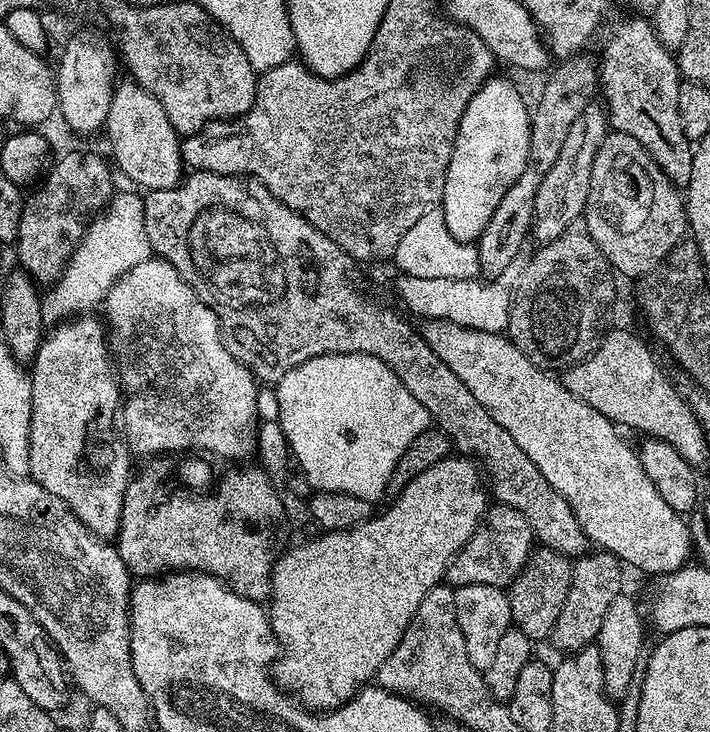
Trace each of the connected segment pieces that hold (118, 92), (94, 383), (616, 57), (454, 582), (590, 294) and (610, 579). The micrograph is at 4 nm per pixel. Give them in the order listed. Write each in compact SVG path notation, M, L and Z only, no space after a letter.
M124 78L112 89L110 114L106 125L108 144L112 147L111 159L115 167L128 180L137 184L137 189L162 190L180 183L186 172L184 158L180 153L181 137L166 118L162 102L154 98L144 87L131 78Z
M81 314L55 325L43 337L36 357L30 362L32 413L28 476L38 486L42 486L42 490L66 502L69 510L96 536L112 538L120 529L122 498L130 479L130 449L117 431L122 393L106 339L106 324L103 319L95 320L94 317L92 314Z
M632 18L620 24L612 32L612 37L604 44L604 57L598 64L598 88L602 93L602 104L608 113L608 123L615 131L638 138L642 146L654 158L654 162L677 188L687 189L690 170L694 170L693 141L689 140L682 126L682 114L678 114L678 90L682 73L677 57L658 38L651 19Z
M499 502L493 503L484 513L483 521L476 533L466 542L466 546L460 548L460 553L455 556L448 567L447 583L453 589L462 586L494 586L495 588L507 589L516 575L528 565L534 551L534 535L530 522L516 508L511 508Z
M583 227L567 228L554 242L539 245L533 251L529 265L520 275L512 298L512 309L506 335L530 362L545 370L567 370L593 352L609 331L608 315L612 312L612 299L616 296L616 284L612 281L614 269L598 250L594 238Z
M603 550L589 551L573 563L570 594L566 594L566 606L562 606L562 614L558 614L558 622L554 622L550 637L551 643L561 648L561 653L577 652L595 641L602 630L602 618L606 618L606 610L610 610L610 602L621 595L624 572L626 568L621 560L613 552Z

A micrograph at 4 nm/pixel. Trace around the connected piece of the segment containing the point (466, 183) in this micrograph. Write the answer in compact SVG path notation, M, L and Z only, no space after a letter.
M499 74L493 75L477 90L474 98L470 98L462 114L462 122L458 126L454 150L450 154L450 166L446 170L446 186L442 201L445 222L454 238L467 242L479 240L482 230L486 230L486 222L494 218L498 202L506 198L506 190L510 190L510 186L514 186L514 182L518 182L518 178L524 173L530 150L531 129L529 101L528 104L524 101L524 96L516 89L514 81L507 80Z

